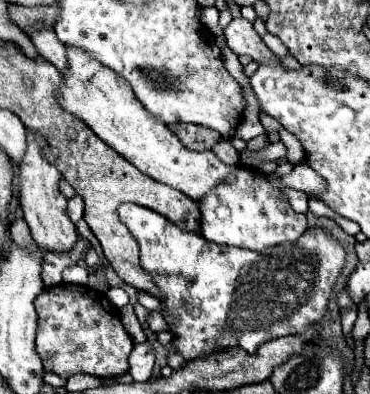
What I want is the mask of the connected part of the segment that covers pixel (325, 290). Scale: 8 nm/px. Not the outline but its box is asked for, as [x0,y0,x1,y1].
[118,204,346,360]

